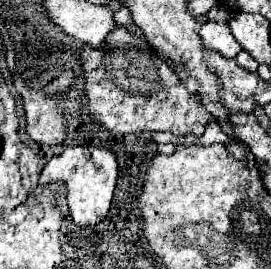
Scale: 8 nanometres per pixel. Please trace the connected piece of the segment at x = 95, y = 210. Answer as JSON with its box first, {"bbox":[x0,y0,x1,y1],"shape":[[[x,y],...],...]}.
{"bbox":[39,146,117,228],"shape":[[[71,146],[63,154],[53,156],[41,172],[39,184],[47,186],[53,182],[63,182],[67,188],[67,206],[71,212],[71,220],[79,228],[99,224],[111,206],[115,182],[117,182],[117,158],[111,150],[93,148],[93,146]]]}

